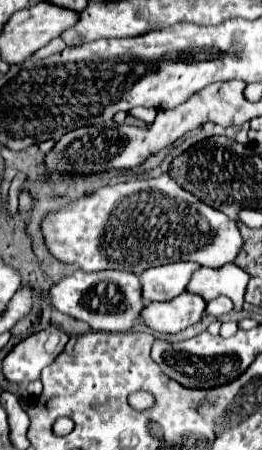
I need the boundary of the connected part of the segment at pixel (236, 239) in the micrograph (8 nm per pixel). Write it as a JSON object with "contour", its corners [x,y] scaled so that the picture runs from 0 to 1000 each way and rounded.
{"contour":[[[637,387],[584,400],[500,400],[439,413],[378,418],[355,436],[271,449],[164,489],[164,520],[195,564],[256,587],[294,587],[324,604],[477,600],[538,609],[561,596],[729,578],[790,596],[836,596],[905,573],[927,551],[927,529],[889,489],[851,471],[760,449],[729,427],[668,409]]]}

